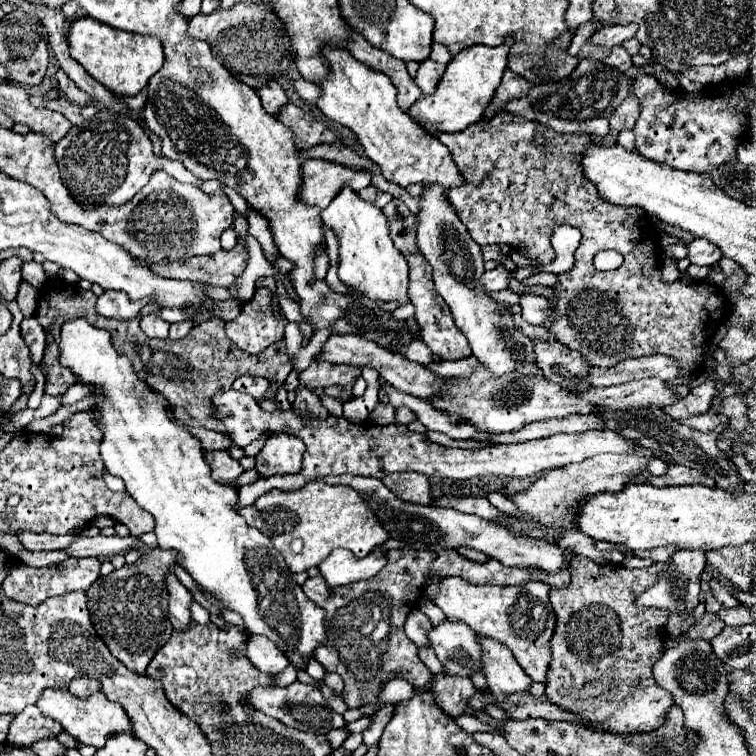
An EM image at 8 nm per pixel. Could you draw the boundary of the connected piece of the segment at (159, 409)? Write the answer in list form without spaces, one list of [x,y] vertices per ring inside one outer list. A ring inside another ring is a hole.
[[[72,320],[72,322],[68,322],[68,324],[62,326],[60,350],[62,350],[62,354],[60,354],[60,364],[62,364],[62,366],[72,368],[72,372],[80,378],[80,382],[84,382],[84,384],[96,384],[96,386],[98,386],[98,394],[106,394],[106,400],[104,400],[102,404],[98,404],[98,408],[96,408],[96,410],[98,410],[100,430],[104,432],[104,440],[102,440],[102,444],[100,444],[100,454],[102,454],[104,466],[106,466],[106,470],[108,470],[110,474],[120,476],[120,478],[124,480],[124,484],[126,484],[126,490],[128,490],[130,496],[140,504],[140,508],[144,508],[146,512],[150,512],[150,514],[154,516],[154,520],[156,520],[154,532],[156,532],[156,536],[158,536],[158,548],[162,548],[162,550],[176,550],[176,552],[178,552],[178,564],[194,578],[194,582],[196,582],[206,594],[214,596],[224,608],[230,608],[230,610],[238,612],[238,614],[242,616],[244,626],[246,626],[246,630],[248,630],[250,634],[262,634],[262,636],[266,636],[268,640],[272,640],[272,642],[288,656],[290,664],[292,664],[296,670],[306,670],[308,658],[314,656],[314,650],[316,650],[320,644],[326,642],[326,630],[324,630],[326,610],[320,608],[320,606],[316,606],[316,604],[304,594],[304,590],[302,590],[298,584],[294,584],[292,572],[288,570],[288,566],[284,566],[284,558],[282,558],[280,552],[274,550],[272,540],[270,540],[268,536],[264,536],[260,530],[250,528],[250,526],[246,524],[246,520],[236,512],[238,490],[236,490],[232,484],[228,486],[228,482],[220,484],[220,482],[212,480],[212,476],[210,476],[210,466],[208,466],[208,462],[206,462],[206,458],[204,458],[200,440],[194,438],[194,436],[190,436],[184,428],[176,426],[176,424],[168,418],[168,410],[166,410],[164,396],[152,392],[148,386],[144,386],[140,380],[136,380],[136,374],[134,374],[134,370],[132,370],[132,364],[128,362],[128,358],[124,358],[124,356],[120,356],[120,354],[116,352],[116,348],[114,348],[112,342],[110,342],[110,334],[108,334],[106,330],[100,330],[100,328],[92,326],[92,324],[88,324],[86,320]]]

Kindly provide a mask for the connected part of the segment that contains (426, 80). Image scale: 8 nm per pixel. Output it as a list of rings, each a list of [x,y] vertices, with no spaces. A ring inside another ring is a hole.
[[[424,60],[424,62],[420,62],[420,68],[418,68],[414,82],[420,86],[420,90],[424,94],[432,94],[440,82],[444,70],[446,70],[444,64],[438,64],[434,60]]]

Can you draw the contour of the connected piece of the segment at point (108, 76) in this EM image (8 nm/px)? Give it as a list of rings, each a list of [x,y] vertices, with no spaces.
[[[90,16],[76,18],[70,24],[68,32],[70,32],[68,34],[70,56],[76,62],[80,62],[92,78],[96,78],[114,94],[138,94],[148,84],[152,74],[156,74],[162,68],[162,62],[164,62],[162,42],[154,36],[124,32],[124,30],[106,26],[104,22],[98,22]]]

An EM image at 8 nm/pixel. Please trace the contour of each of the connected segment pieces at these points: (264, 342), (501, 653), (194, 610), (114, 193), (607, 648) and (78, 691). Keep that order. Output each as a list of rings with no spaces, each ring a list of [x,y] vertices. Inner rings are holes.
[[[257,289],[253,298],[240,310],[236,318],[238,324],[226,326],[226,336],[248,354],[260,354],[270,344],[284,338],[284,326],[288,324],[288,320],[281,311],[277,314],[272,308],[269,311],[269,303],[270,295],[267,290]]]
[[[478,638],[478,642],[482,646],[482,672],[494,698],[502,702],[502,698],[512,692],[526,692],[532,680],[520,668],[512,652],[492,638]]]
[[[193,600],[191,607],[191,615],[192,620],[200,625],[207,624],[210,622],[210,614],[209,612],[203,608],[199,603],[197,603],[195,600]]]
[[[100,108],[90,120],[68,130],[68,134],[56,144],[56,162],[68,190],[88,204],[124,204],[142,190],[150,174],[160,168],[180,182],[198,184],[198,178],[188,172],[182,162],[154,156],[144,128],[134,118],[108,108]]]
[[[576,554],[570,562],[572,582],[568,588],[550,590],[550,602],[556,610],[558,624],[552,638],[552,662],[548,670],[546,696],[560,708],[580,712],[590,720],[588,726],[600,732],[626,734],[626,732],[644,732],[646,728],[660,728],[666,720],[668,710],[674,706],[672,696],[666,690],[660,690],[652,678],[652,666],[662,656],[664,646],[658,636],[658,628],[666,624],[666,610],[638,608],[634,604],[636,596],[656,584],[658,574],[666,570],[666,564],[652,564],[650,568],[628,570],[614,564],[596,564],[586,556]],[[584,606],[584,614],[576,614]]]
[[[76,678],[76,680],[72,680],[70,684],[68,684],[68,688],[72,690],[72,694],[76,694],[76,696],[80,696],[80,698],[86,698],[88,694],[94,694],[94,692],[98,692],[100,690],[100,682],[98,680],[94,680],[94,678]]]

